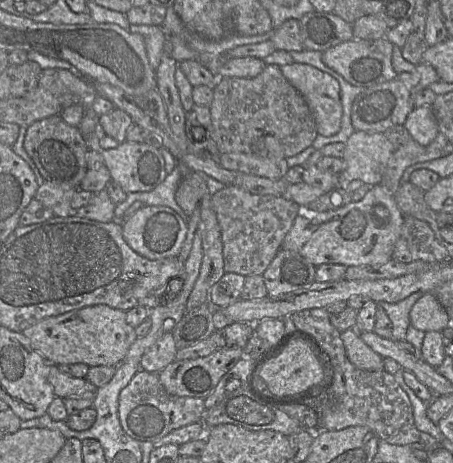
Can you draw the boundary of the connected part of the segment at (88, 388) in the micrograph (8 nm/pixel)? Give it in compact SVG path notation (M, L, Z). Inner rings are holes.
M46 360L47 379L59 398L93 398L97 388L85 378L75 378L61 372L57 365Z

